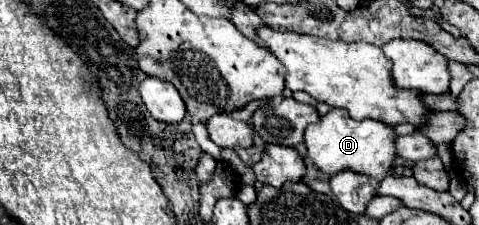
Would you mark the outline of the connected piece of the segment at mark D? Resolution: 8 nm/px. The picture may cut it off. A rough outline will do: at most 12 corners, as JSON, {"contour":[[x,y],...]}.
{"contour":[[331,109],[305,131],[327,175],[391,173],[393,127]]}

